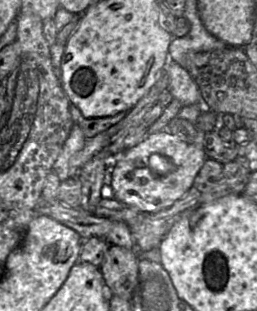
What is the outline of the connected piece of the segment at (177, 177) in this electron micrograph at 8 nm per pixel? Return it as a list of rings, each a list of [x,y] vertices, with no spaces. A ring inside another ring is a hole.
[[[204,108],[193,123],[197,130],[194,143],[187,143],[169,131],[161,130],[147,135],[143,141],[126,150],[122,155],[114,155],[118,158],[112,172],[112,197],[136,208],[141,213],[155,214],[171,207],[191,188],[196,175],[207,159],[204,150],[204,136],[215,128],[217,114],[219,113]],[[154,153],[162,154],[172,160],[174,170],[163,176],[153,174],[148,165],[150,157]]]

